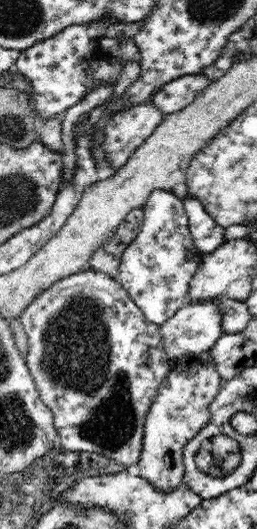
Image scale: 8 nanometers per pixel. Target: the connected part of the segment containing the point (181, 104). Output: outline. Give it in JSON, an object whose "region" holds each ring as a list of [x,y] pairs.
{"region":[[[201,74],[183,75],[155,91],[149,101],[164,115],[169,116],[192,103],[210,83],[212,80]]]}

